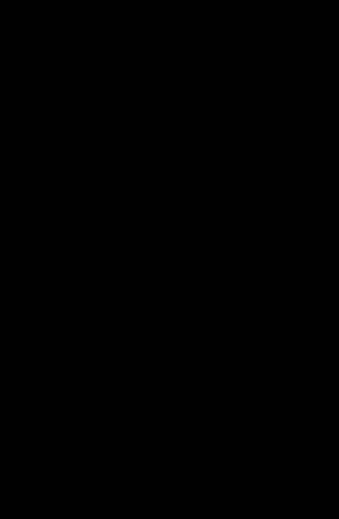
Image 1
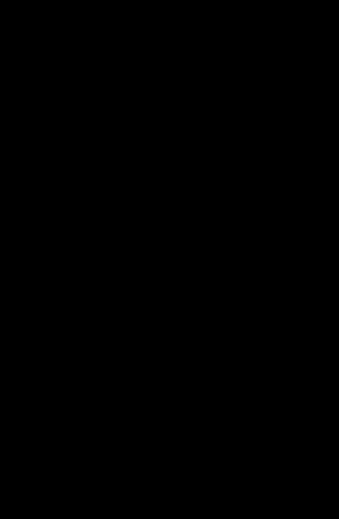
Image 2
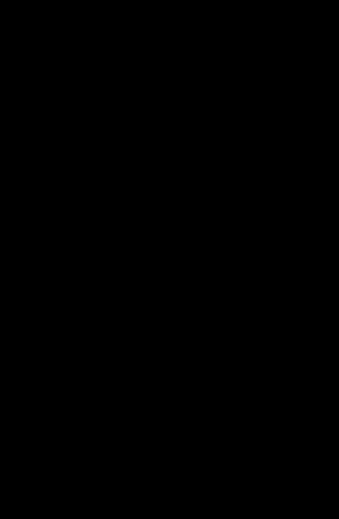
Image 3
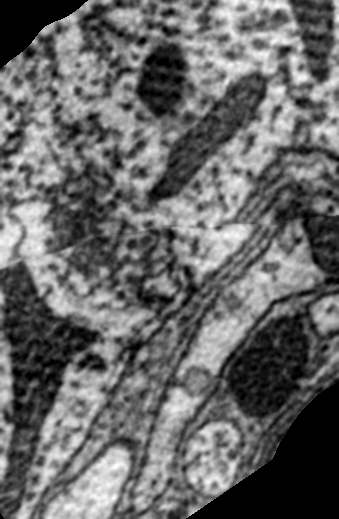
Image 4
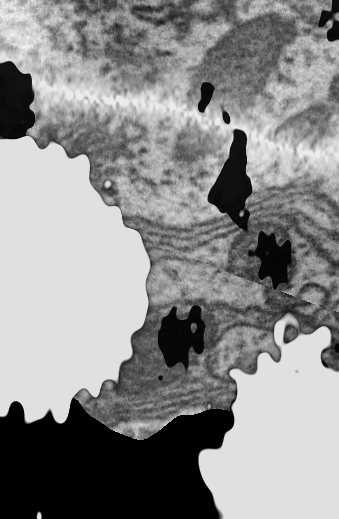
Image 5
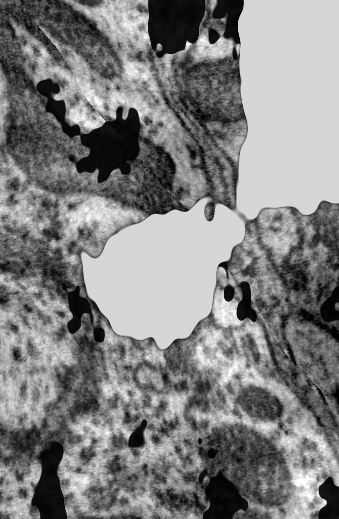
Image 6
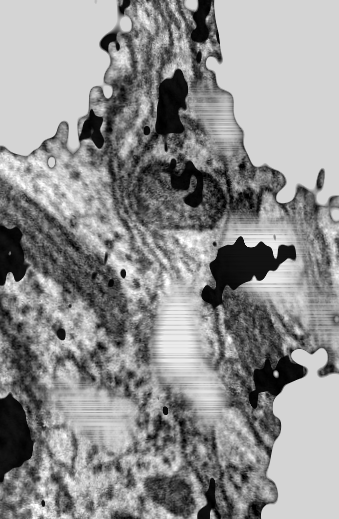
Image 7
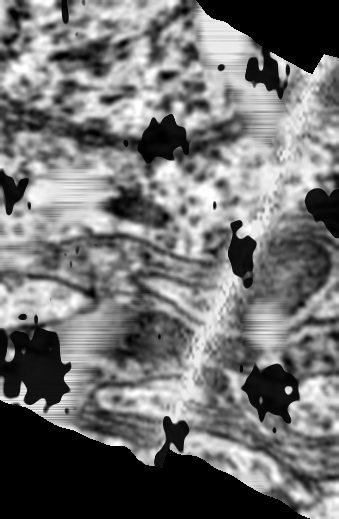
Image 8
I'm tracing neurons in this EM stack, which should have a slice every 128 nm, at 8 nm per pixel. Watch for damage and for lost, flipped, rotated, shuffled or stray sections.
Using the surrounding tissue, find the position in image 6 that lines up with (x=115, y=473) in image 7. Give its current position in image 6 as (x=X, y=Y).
(x=217, y=397)

